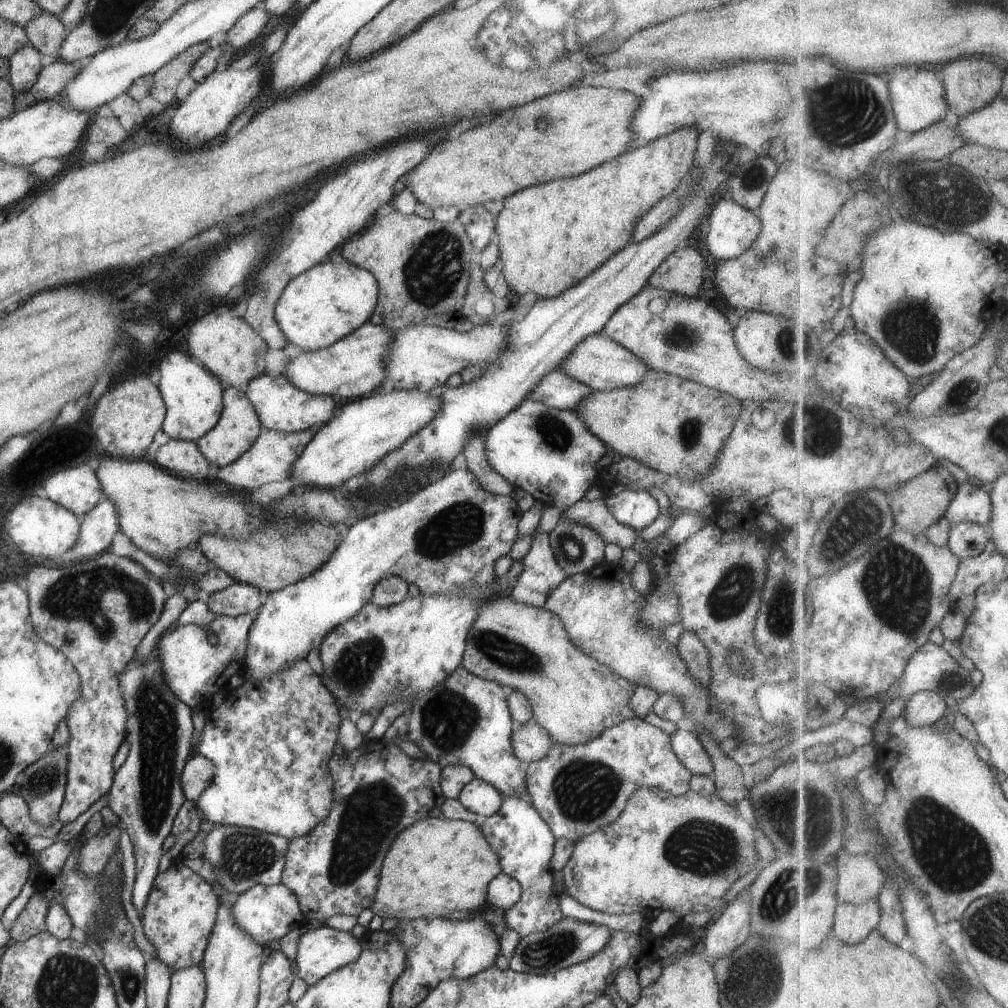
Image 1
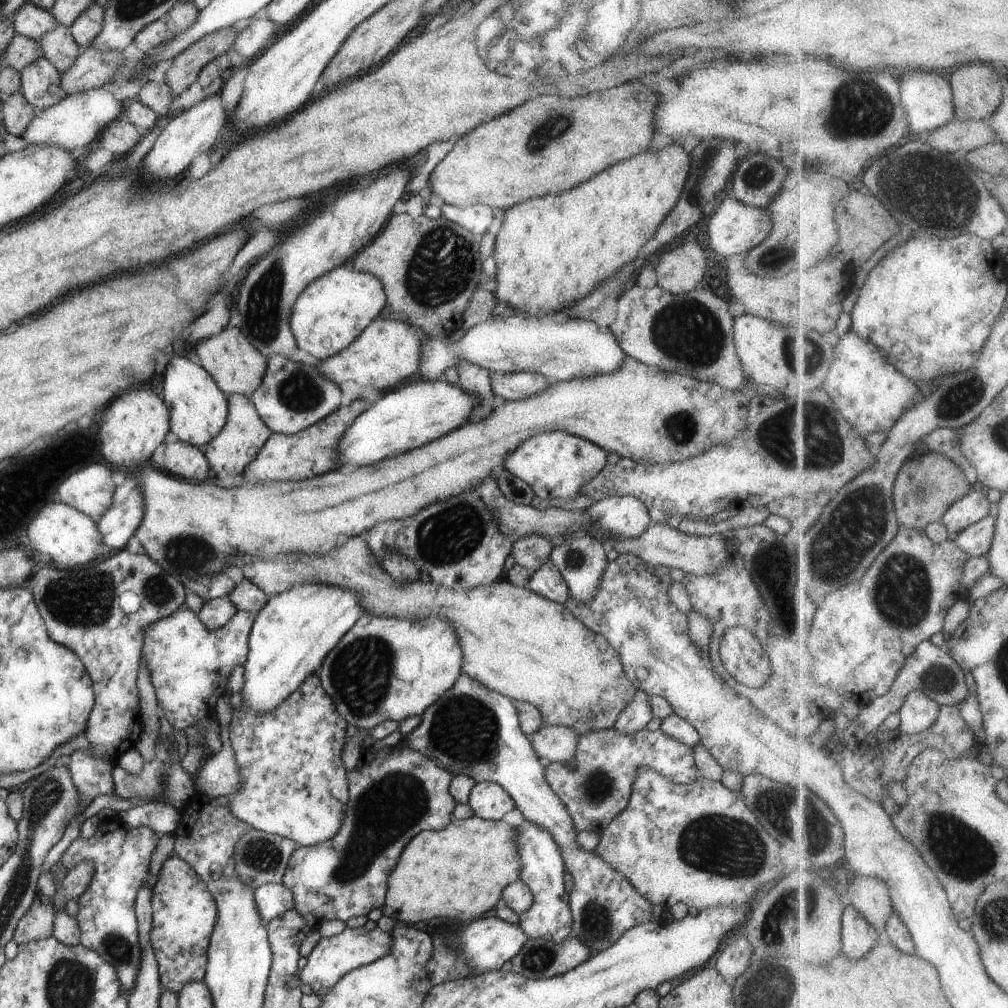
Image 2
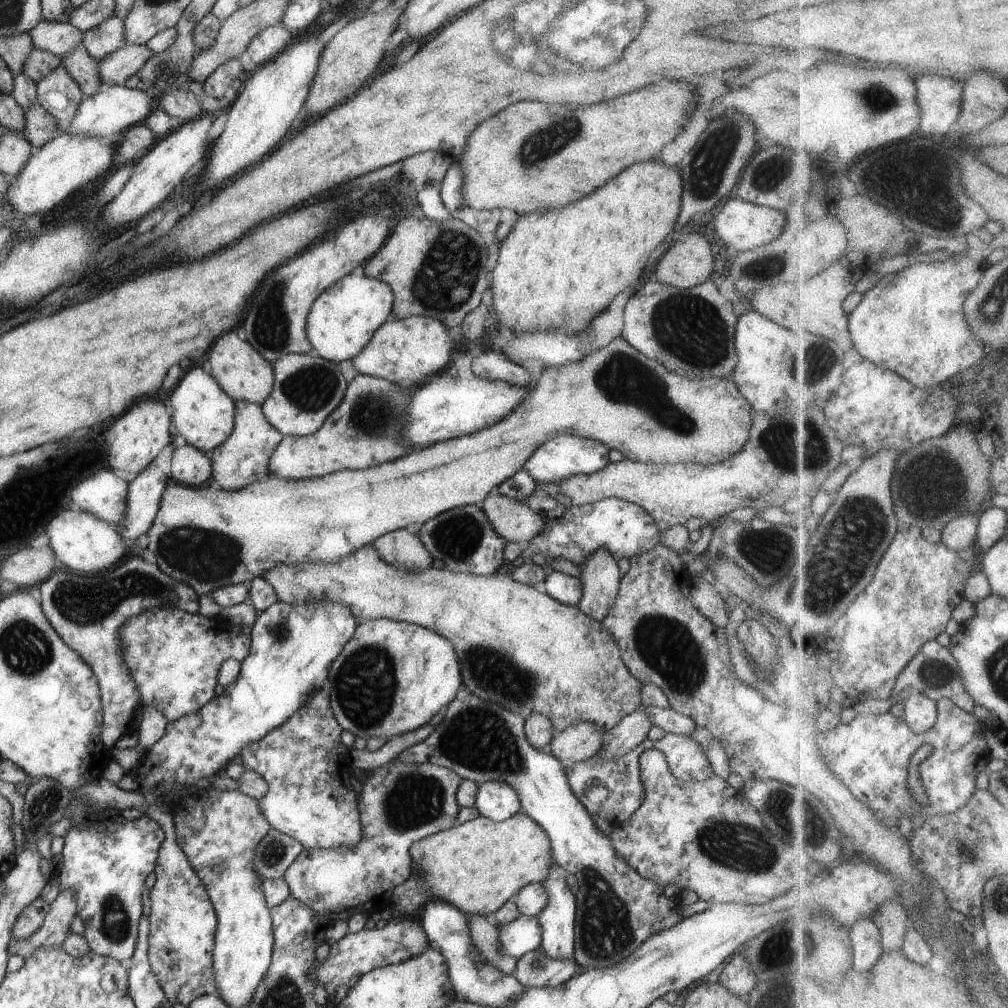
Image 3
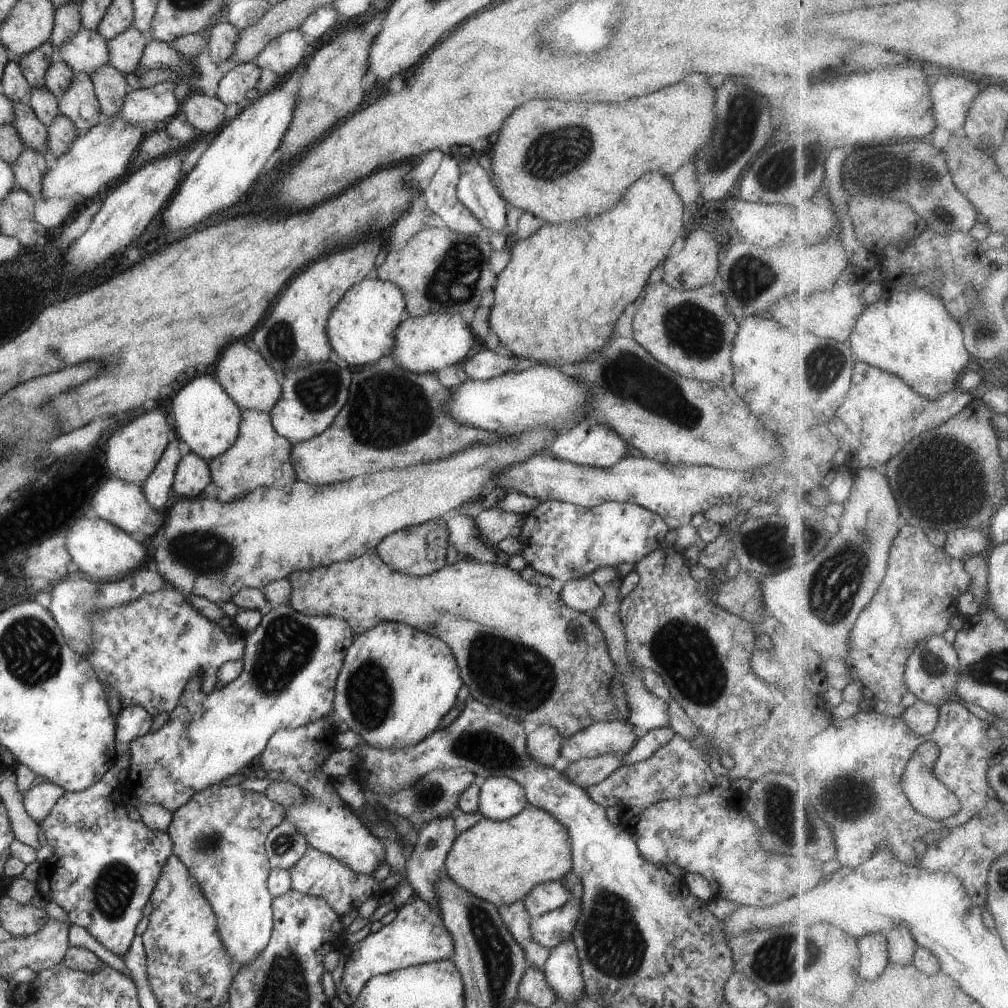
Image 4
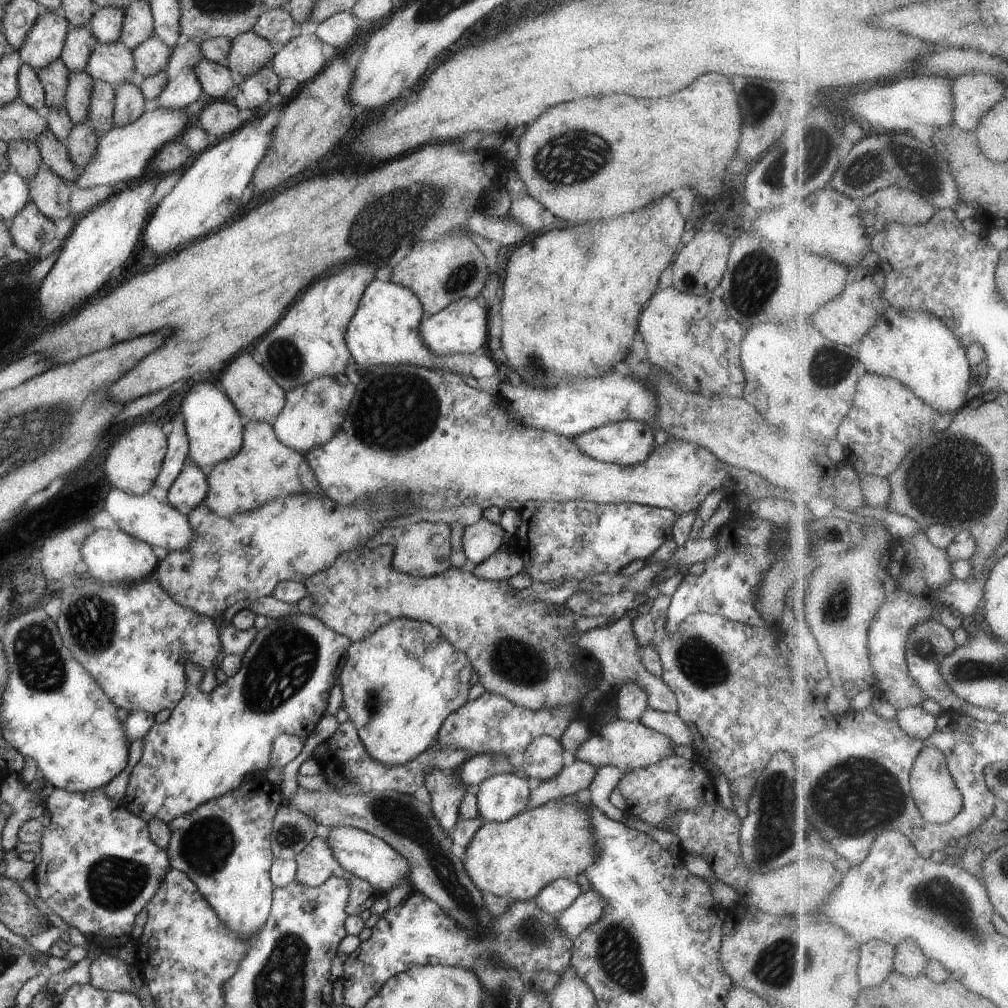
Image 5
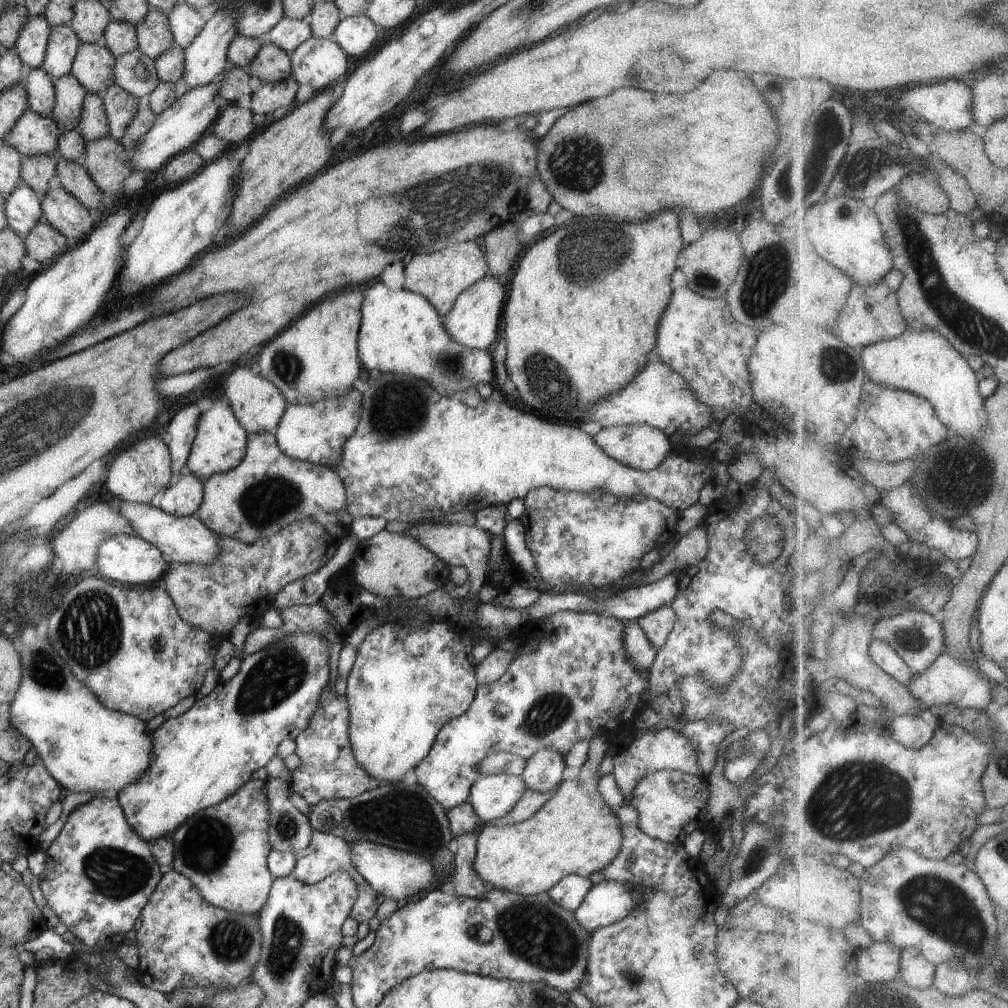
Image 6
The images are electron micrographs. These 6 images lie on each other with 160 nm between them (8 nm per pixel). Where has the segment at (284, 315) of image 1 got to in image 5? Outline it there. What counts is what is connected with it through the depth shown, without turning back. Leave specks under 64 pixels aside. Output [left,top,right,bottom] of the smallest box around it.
[345,279,500,378]

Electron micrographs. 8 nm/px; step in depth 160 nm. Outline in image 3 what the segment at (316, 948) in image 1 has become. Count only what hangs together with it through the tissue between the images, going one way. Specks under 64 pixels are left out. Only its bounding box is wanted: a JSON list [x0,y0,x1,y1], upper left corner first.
[315,915,429,1007]

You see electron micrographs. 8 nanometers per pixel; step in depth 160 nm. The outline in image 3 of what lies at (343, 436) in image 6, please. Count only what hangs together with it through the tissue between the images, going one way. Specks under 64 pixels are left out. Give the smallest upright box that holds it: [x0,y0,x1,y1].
[261,355,347,437]

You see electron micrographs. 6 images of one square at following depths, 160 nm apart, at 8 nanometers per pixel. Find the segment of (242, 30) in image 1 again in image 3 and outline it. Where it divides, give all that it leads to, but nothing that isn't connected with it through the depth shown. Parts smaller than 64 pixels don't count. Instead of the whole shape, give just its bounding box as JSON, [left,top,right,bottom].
[247,25,293,66]

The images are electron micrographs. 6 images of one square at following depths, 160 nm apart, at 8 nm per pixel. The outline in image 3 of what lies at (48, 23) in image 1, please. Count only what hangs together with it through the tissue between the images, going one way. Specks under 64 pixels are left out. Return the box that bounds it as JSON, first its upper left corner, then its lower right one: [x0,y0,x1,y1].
[60,46,104,95]

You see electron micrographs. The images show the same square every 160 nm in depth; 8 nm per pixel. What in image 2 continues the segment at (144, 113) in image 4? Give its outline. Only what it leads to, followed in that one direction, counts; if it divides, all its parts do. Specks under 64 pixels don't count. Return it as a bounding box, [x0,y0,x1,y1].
[20,86,125,152]

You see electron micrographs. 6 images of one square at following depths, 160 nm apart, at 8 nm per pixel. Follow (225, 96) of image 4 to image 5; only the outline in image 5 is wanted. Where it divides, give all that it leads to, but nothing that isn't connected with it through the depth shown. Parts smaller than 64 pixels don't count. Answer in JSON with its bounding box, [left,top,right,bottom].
[231,67,280,110]

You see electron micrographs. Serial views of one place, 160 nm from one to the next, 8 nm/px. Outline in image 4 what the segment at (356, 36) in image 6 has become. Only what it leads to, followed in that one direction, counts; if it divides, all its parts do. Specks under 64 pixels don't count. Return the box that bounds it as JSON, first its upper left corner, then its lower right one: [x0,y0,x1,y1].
[300,5,340,56]

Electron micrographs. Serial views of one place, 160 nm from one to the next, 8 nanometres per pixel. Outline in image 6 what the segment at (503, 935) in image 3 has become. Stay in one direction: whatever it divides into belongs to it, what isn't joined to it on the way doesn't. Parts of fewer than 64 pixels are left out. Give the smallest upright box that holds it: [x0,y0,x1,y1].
[573,880,642,932]

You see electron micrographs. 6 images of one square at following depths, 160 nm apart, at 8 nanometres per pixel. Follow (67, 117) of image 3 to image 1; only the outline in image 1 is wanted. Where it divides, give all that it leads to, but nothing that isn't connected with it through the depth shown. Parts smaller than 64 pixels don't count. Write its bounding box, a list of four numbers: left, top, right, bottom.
[7,44,42,95]

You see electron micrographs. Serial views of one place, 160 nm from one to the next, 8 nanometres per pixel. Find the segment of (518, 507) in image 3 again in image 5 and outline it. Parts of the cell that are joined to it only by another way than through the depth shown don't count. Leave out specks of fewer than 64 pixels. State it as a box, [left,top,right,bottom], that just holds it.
[462,518,506,567]

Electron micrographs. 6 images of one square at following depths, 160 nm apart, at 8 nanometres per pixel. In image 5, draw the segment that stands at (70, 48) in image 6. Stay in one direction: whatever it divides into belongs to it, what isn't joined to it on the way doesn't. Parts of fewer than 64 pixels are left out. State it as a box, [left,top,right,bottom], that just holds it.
[18,11,70,71]

